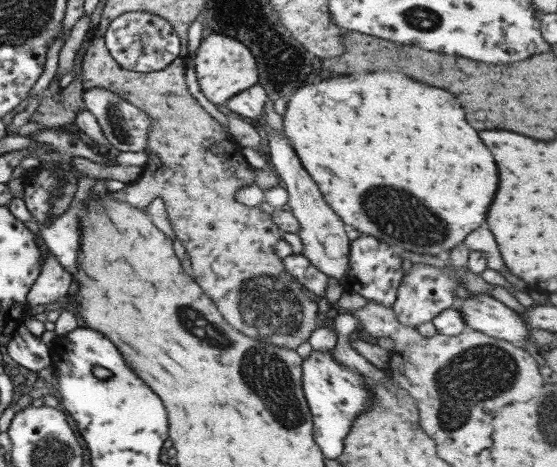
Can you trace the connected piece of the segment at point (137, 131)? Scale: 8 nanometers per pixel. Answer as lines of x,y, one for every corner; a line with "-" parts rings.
86,89
82,94
85,109
88,110
100,124
104,136
117,152
144,151
148,148
148,130
150,130
150,115
132,105
126,99
122,99
118,93
112,93
108,89

